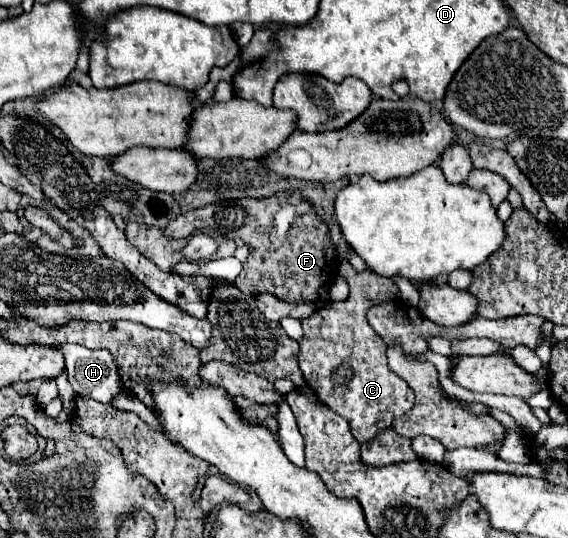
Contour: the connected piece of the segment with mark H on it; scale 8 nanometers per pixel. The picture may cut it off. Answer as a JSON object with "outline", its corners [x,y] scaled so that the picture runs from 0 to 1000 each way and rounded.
{"outline":[[[116,639],[109,654],[116,665],[120,710],[134,732],[194,751],[197,736],[215,729],[215,710],[190,651],[155,651],[137,639]]]}

